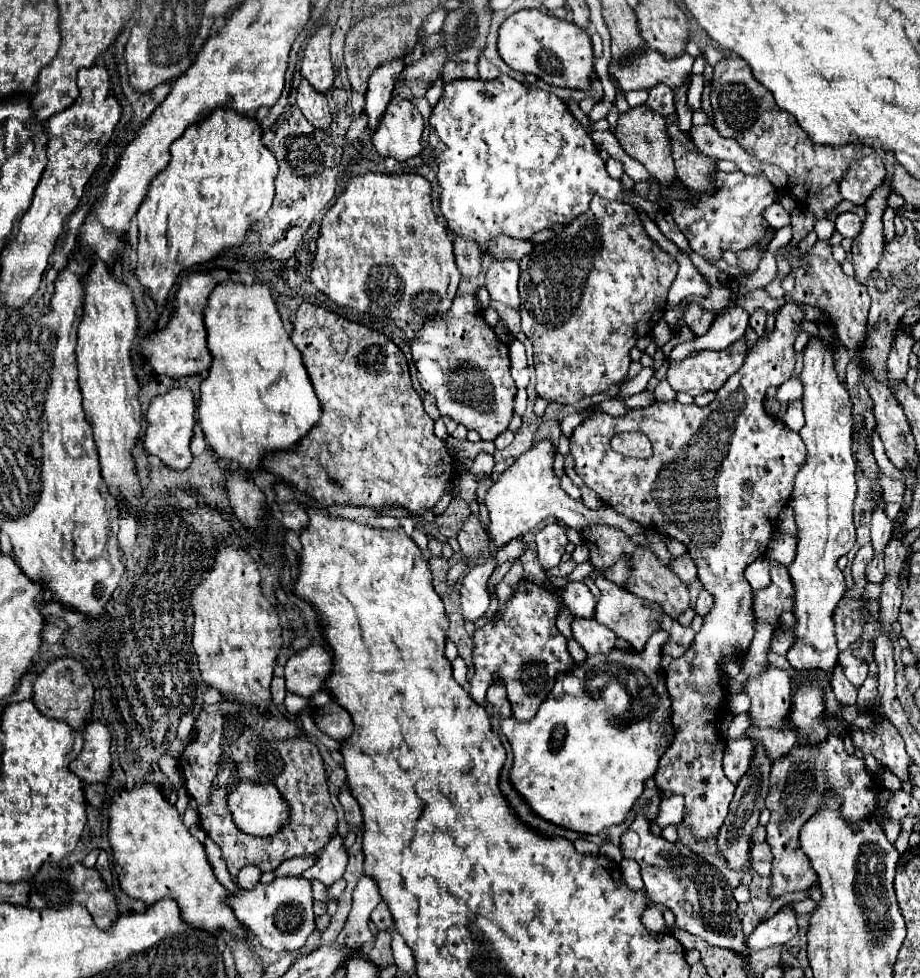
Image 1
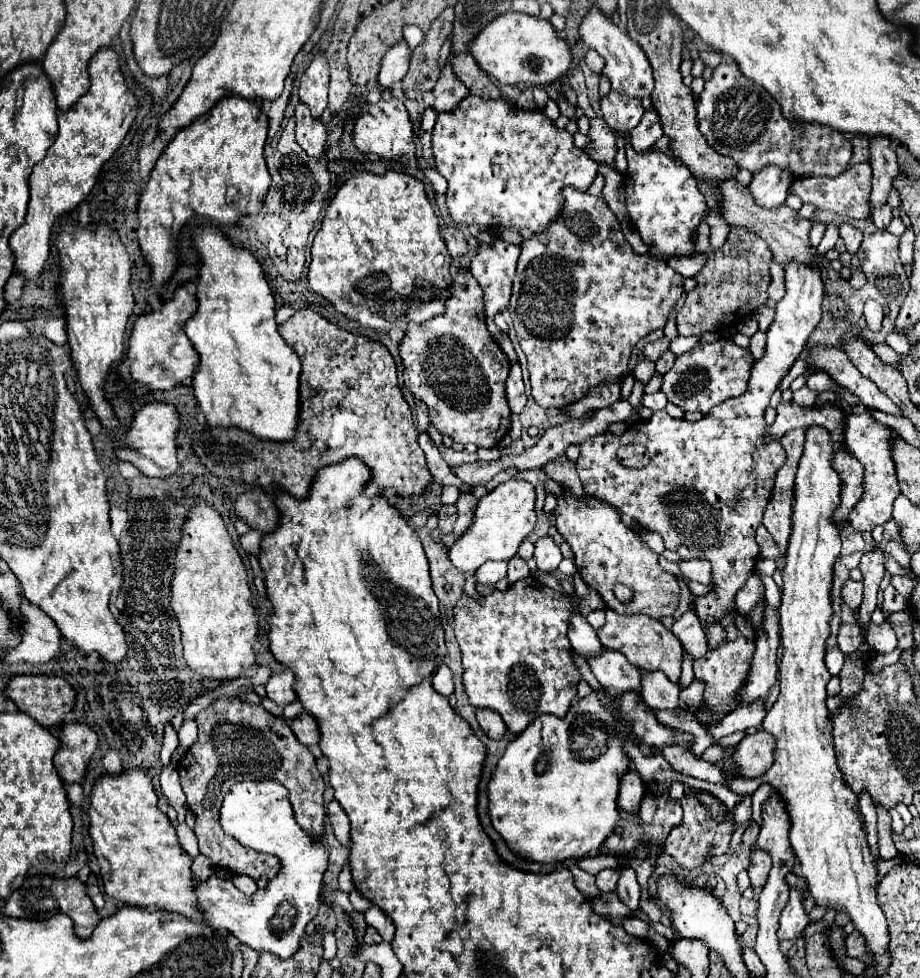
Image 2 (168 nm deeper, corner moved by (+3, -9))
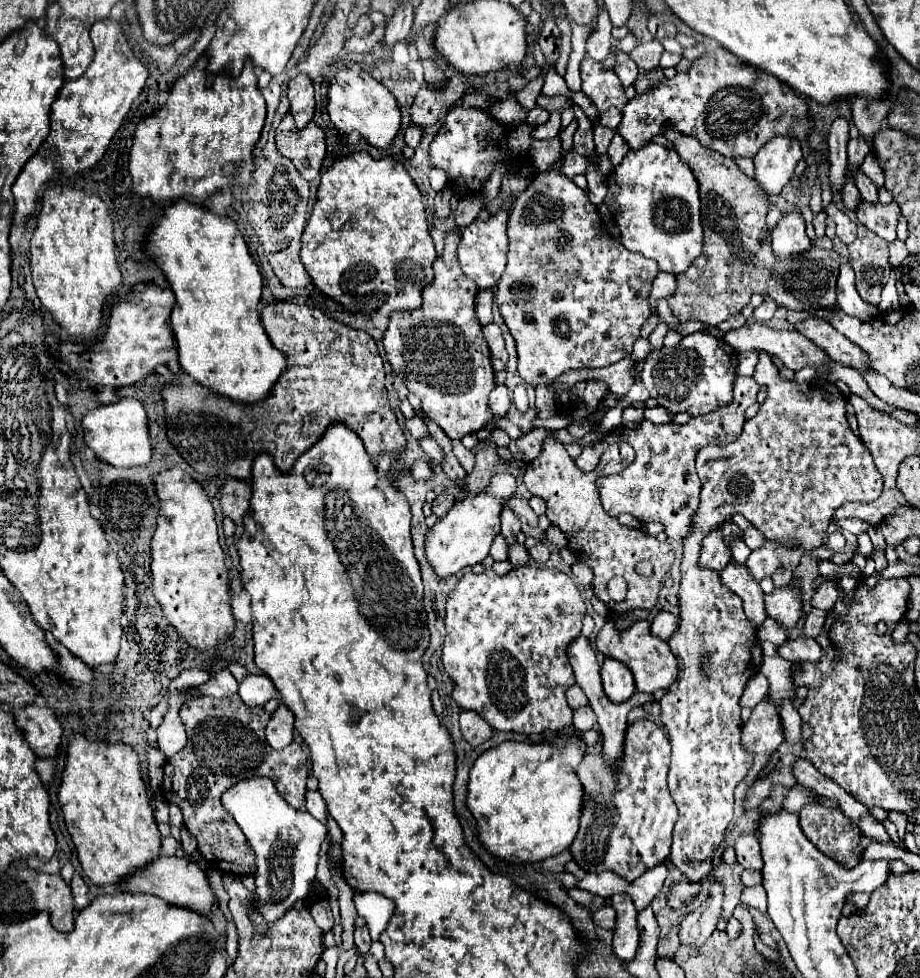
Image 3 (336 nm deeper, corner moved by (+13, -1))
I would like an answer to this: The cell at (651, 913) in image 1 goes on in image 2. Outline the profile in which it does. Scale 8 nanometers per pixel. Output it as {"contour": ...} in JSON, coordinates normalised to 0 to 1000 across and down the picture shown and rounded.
{"contour":[[[683,937],[678,939],[676,947],[680,949],[680,953],[685,957],[691,957],[691,959],[702,959],[702,953],[704,953],[704,943],[696,941],[696,939],[689,939],[689,937]]]}

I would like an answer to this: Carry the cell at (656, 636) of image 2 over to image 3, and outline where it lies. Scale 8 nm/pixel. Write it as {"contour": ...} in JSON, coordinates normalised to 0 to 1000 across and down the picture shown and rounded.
{"contour":[[[659,632],[659,638],[654,640],[654,644],[648,650],[648,663],[657,671],[667,671],[670,675],[685,681],[693,708],[707,708],[709,710],[715,703],[728,703],[728,699],[733,697],[733,691],[737,689],[737,675],[733,675],[733,669],[728,667],[726,656],[715,654],[707,646],[707,636],[704,634],[691,634],[683,642],[674,644],[670,640],[667,632]]]}

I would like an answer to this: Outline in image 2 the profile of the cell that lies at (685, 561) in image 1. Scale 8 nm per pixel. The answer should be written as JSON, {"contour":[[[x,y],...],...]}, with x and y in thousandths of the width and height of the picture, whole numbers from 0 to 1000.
{"contour":[[[746,573],[737,577],[741,583],[741,589],[748,593],[761,595],[761,597],[772,597],[774,595],[774,577],[770,573]]]}

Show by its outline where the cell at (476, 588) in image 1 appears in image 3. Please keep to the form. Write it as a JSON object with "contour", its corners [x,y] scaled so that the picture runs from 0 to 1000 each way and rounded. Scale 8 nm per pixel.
{"contour":[[[546,546],[541,548],[541,552],[537,552],[537,556],[535,556],[535,560],[533,560],[533,569],[535,569],[539,575],[552,573],[552,560],[550,560],[550,552],[546,550]]]}

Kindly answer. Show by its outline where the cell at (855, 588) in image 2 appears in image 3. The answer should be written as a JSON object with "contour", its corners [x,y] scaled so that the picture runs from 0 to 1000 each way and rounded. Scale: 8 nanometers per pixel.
{"contour":[[[896,591],[893,597],[889,599],[885,611],[883,611],[883,620],[891,622],[891,624],[902,624],[909,613],[913,609],[913,601],[911,601],[911,593],[907,591]]]}

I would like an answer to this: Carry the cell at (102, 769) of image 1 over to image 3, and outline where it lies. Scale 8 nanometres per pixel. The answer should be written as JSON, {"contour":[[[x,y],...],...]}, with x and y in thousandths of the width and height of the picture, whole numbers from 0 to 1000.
{"contour":[[[26,722],[15,726],[20,744],[26,746],[26,753],[41,775],[61,775],[67,761],[67,740],[61,734],[59,726],[52,722]]]}

